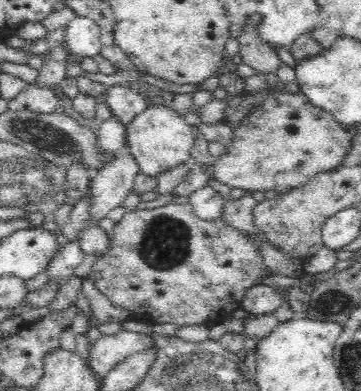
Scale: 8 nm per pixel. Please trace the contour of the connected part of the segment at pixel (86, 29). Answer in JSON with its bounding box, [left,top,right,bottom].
[64,16,101,58]

